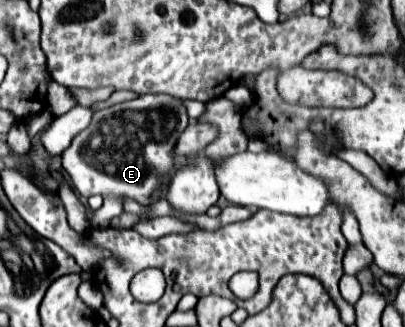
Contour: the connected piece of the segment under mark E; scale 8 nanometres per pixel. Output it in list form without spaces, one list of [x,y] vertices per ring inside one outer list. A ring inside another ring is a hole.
[[[143,94],[135,100],[97,110],[91,124],[79,132],[61,154],[63,168],[69,172],[75,190],[81,196],[103,196],[103,212],[95,212],[91,228],[109,228],[109,222],[123,212],[121,198],[133,198],[143,206],[151,204],[151,194],[159,188],[161,176],[173,170],[173,148],[181,130],[187,126],[187,112],[179,98],[169,94]],[[103,122],[115,122],[115,128],[101,132]]]

